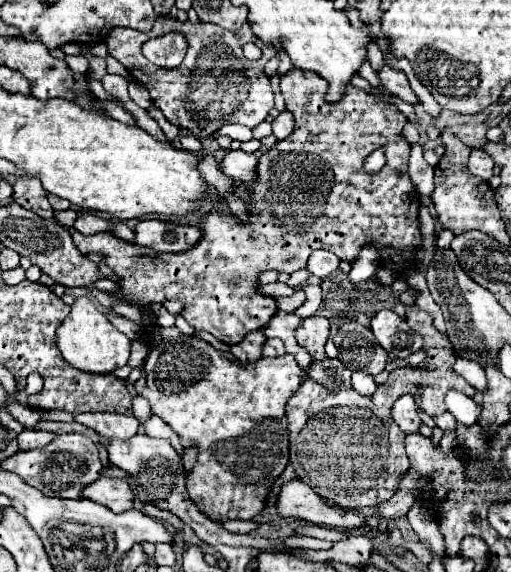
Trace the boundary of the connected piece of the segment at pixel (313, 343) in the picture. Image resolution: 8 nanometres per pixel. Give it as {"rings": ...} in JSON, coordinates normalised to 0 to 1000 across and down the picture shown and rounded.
{"rings":[[[607,552],[607,556],[595,556],[587,563],[587,570],[575,577],[579,584],[579,594],[587,605],[595,605],[611,626],[618,629],[630,629],[638,626],[634,619],[634,601],[646,587],[646,566],[634,552]]]}

